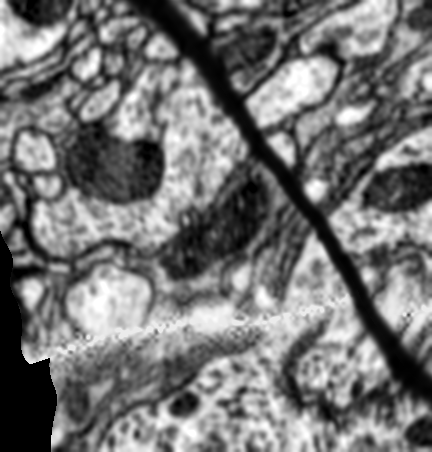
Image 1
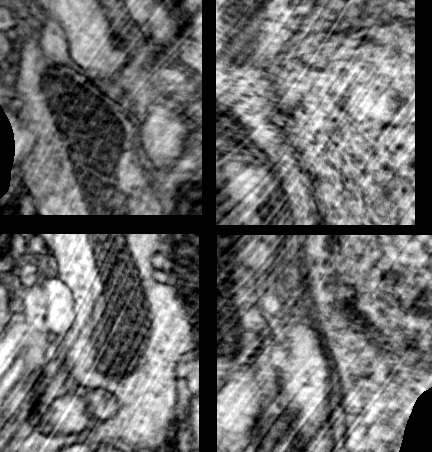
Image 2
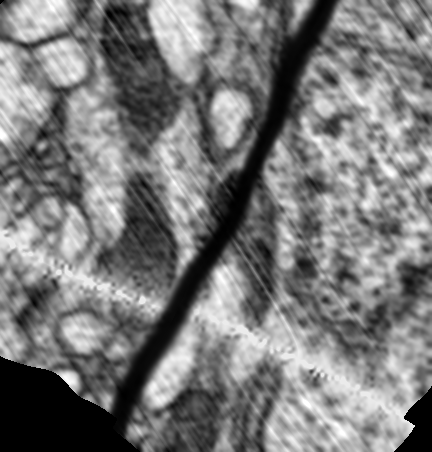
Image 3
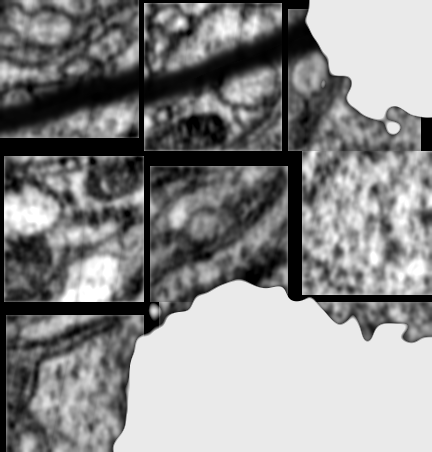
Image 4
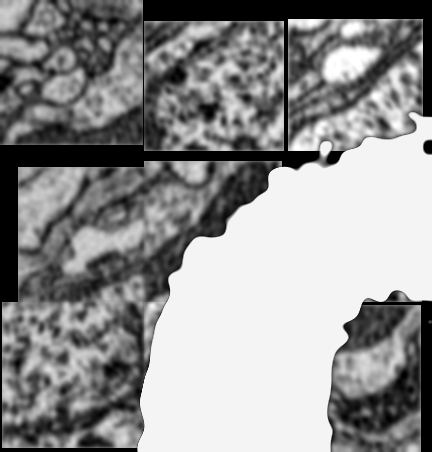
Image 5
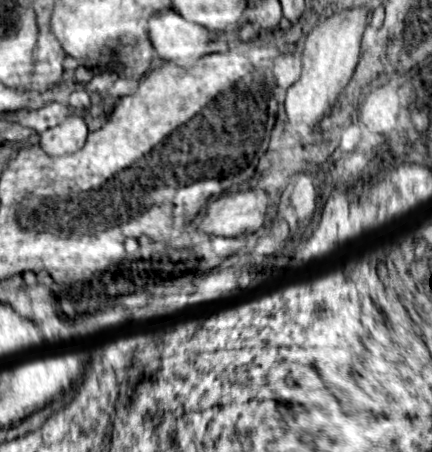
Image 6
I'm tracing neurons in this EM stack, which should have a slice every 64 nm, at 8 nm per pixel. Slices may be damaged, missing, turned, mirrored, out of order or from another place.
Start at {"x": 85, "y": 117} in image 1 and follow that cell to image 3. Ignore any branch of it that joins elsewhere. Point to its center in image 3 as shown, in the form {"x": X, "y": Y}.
{"x": 75, "y": 232}

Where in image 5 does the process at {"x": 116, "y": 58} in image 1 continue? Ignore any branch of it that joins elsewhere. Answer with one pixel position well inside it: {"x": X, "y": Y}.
{"x": 64, "y": 59}

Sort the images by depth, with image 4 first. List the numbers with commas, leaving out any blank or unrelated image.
4, 6, 2, 5, 3, 1

